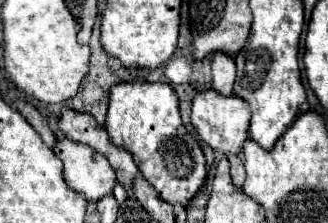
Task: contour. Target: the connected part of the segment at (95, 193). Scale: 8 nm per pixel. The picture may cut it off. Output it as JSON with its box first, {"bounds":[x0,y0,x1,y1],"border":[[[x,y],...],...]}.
{"bounds":[52,136,116,202],"border":[[[58,136],[52,150],[64,164],[66,184],[72,190],[82,192],[88,202],[96,202],[112,192],[116,174],[106,156],[86,144],[72,142],[66,136]]]}

